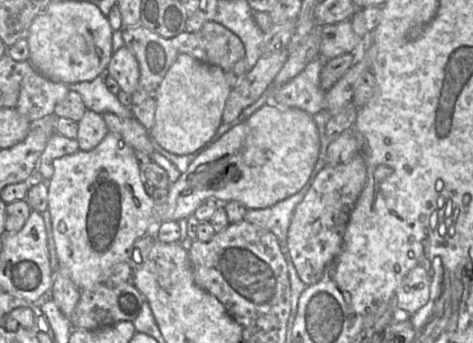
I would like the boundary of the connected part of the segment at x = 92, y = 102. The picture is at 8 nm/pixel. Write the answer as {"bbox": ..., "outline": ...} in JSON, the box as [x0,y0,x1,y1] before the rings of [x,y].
{"bbox":[67,74,134,119],"outline":[[[105,74],[97,76],[89,82],[79,82],[67,85],[68,90],[77,92],[87,110],[98,114],[111,112],[122,119],[134,117],[130,108],[125,107],[117,96],[108,91],[105,82]]]}

